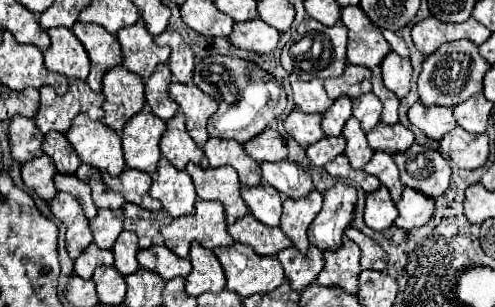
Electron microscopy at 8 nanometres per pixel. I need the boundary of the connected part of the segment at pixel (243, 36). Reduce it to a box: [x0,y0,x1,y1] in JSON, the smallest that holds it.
[229,19,279,55]

